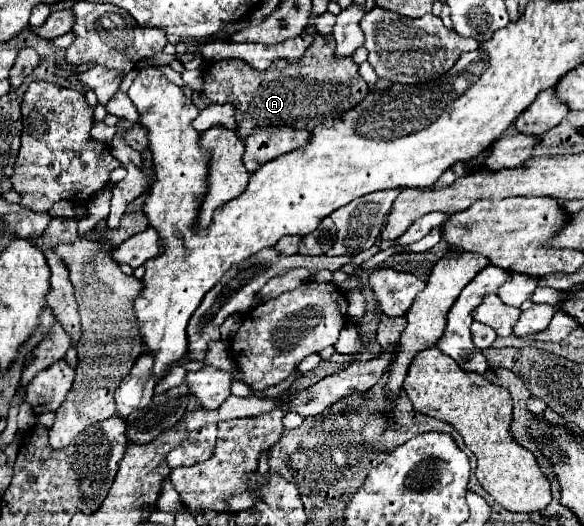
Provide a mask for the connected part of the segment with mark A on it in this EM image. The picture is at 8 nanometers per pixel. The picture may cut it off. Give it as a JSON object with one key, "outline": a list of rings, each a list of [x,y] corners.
{"outline":[[[317,33],[299,63],[275,61],[267,71],[257,71],[239,59],[215,61],[203,71],[203,93],[211,103],[235,105],[237,135],[241,139],[245,139],[245,133],[251,133],[251,129],[269,125],[297,125],[307,131],[317,125],[333,125],[345,109],[351,109],[369,93],[353,59],[333,57],[333,45],[333,37]]]}

